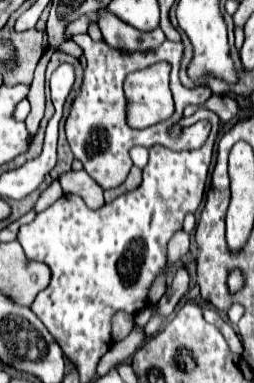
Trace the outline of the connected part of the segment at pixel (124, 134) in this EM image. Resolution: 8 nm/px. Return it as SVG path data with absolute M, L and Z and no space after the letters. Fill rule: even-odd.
M88 33L84 35L74 35L72 37L82 49L84 49L84 57L88 61L86 69L84 69L84 81L82 81L82 89L78 91L76 99L72 101L68 119L66 119L66 135L68 135L68 143L72 147L72 153L76 159L82 161L86 173L102 187L102 189L112 189L124 183L130 167L132 167L132 159L130 159L130 149L134 145L142 145L142 147L152 147L152 145L164 145L170 149L198 149L200 145L204 145L208 133L210 133L210 123L208 121L198 121L192 127L184 127L180 137L170 137L170 127L176 125L182 119L182 111L186 105L198 105L204 103L212 91L208 85L200 85L200 87L184 87L180 83L180 61L184 55L184 47L182 43L174 43L174 41L164 41L158 49L150 51L150 53L126 53L126 51L118 51L112 49L110 45L106 45L104 41L92 41ZM158 61L168 61L172 65L172 73L170 73L170 87L172 87L172 95L174 95L174 103L176 103L176 111L174 115L164 121L158 123L154 127L148 129L130 129L126 123L126 99L124 99L124 91L122 91L122 83L126 79L128 73L132 71L140 71L146 69Z

